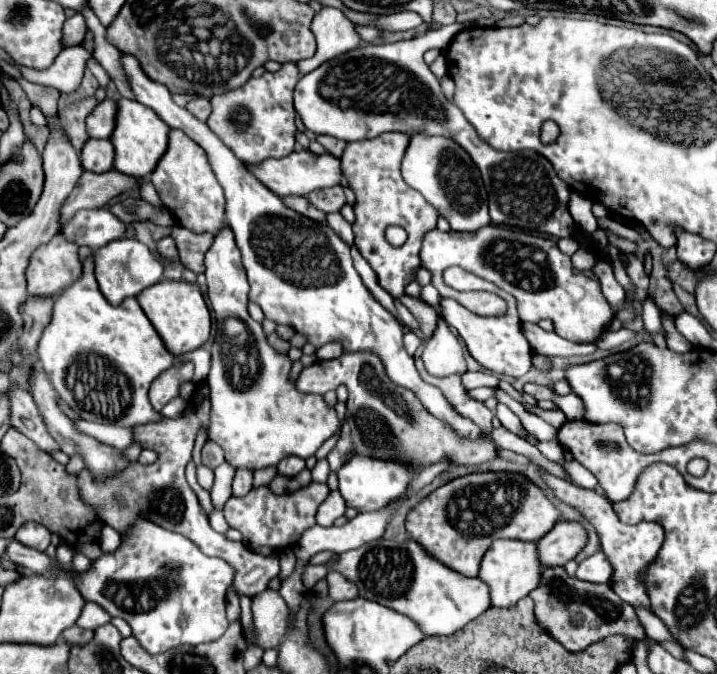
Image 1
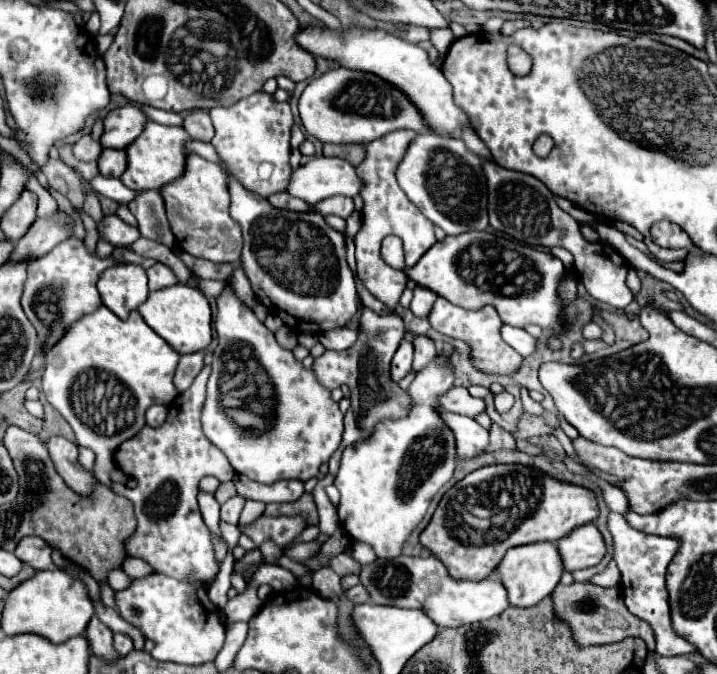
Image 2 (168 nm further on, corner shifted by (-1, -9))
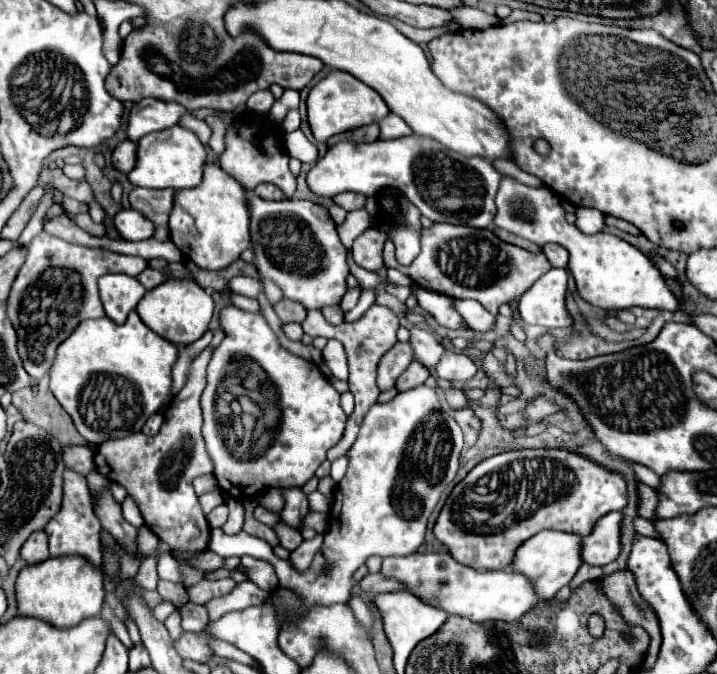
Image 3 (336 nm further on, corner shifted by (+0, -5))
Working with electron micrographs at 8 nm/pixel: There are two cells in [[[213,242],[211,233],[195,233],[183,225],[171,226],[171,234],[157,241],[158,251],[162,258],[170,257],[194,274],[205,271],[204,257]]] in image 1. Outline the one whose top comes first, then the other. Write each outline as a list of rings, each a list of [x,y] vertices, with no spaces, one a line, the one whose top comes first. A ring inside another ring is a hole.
[[[183,225],[171,226],[171,237],[177,245],[178,265],[184,266],[194,274],[202,274],[205,271],[204,257],[213,242],[211,233],[195,233]]]
[[[168,234],[166,237],[162,237],[157,241],[158,251],[161,253],[162,258],[170,257],[174,259],[174,262],[178,261],[179,255],[177,251],[176,242],[171,237],[171,234]]]

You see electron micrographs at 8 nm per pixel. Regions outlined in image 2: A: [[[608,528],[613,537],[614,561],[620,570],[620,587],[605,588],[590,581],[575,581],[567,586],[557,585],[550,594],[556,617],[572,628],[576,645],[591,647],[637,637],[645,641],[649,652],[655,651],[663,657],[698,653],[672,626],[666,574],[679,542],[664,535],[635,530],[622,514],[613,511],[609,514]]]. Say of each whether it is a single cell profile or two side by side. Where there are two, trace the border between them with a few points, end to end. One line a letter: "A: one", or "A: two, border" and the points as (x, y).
A: two, border (620, 587), (626, 607), (645, 621), (652, 629), (655, 650)

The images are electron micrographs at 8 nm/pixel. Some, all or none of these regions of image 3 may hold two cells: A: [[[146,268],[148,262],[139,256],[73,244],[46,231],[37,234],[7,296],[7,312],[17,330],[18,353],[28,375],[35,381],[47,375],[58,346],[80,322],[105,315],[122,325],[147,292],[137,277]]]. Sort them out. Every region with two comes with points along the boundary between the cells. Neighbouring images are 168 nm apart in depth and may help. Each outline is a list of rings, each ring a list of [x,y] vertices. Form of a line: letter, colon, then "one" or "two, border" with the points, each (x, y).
A: two, border (136, 277), (126, 273), (114, 272), (106, 273), (96, 281), (98, 297), (105, 314)

